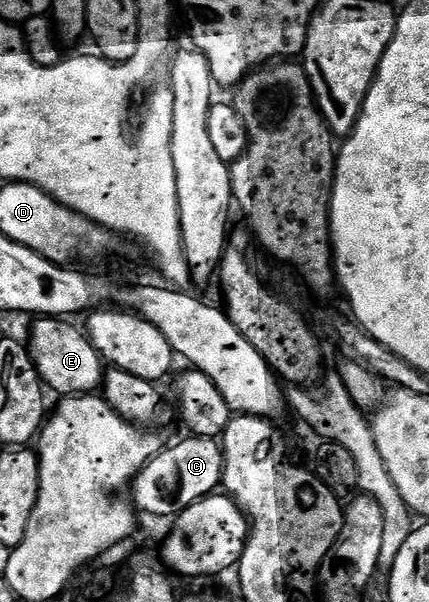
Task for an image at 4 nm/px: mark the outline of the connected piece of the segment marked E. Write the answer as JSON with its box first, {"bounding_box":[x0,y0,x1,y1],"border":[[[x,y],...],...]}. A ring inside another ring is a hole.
{"bounding_box":[28,318,104,397],"border":[[[37,318],[28,338],[35,367],[45,386],[60,397],[95,392],[103,384],[104,361],[87,334],[61,318]]]}

